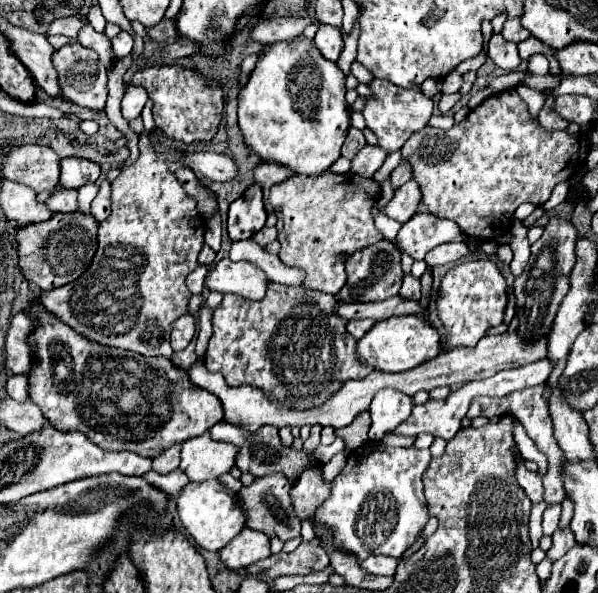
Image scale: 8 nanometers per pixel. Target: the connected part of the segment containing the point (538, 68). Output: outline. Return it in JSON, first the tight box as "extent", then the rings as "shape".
{"extent":[528,54,548,74],"shape":[[[532,54],[528,58],[528,70],[532,74],[546,74],[546,70],[548,70],[548,58],[544,54]]]}

